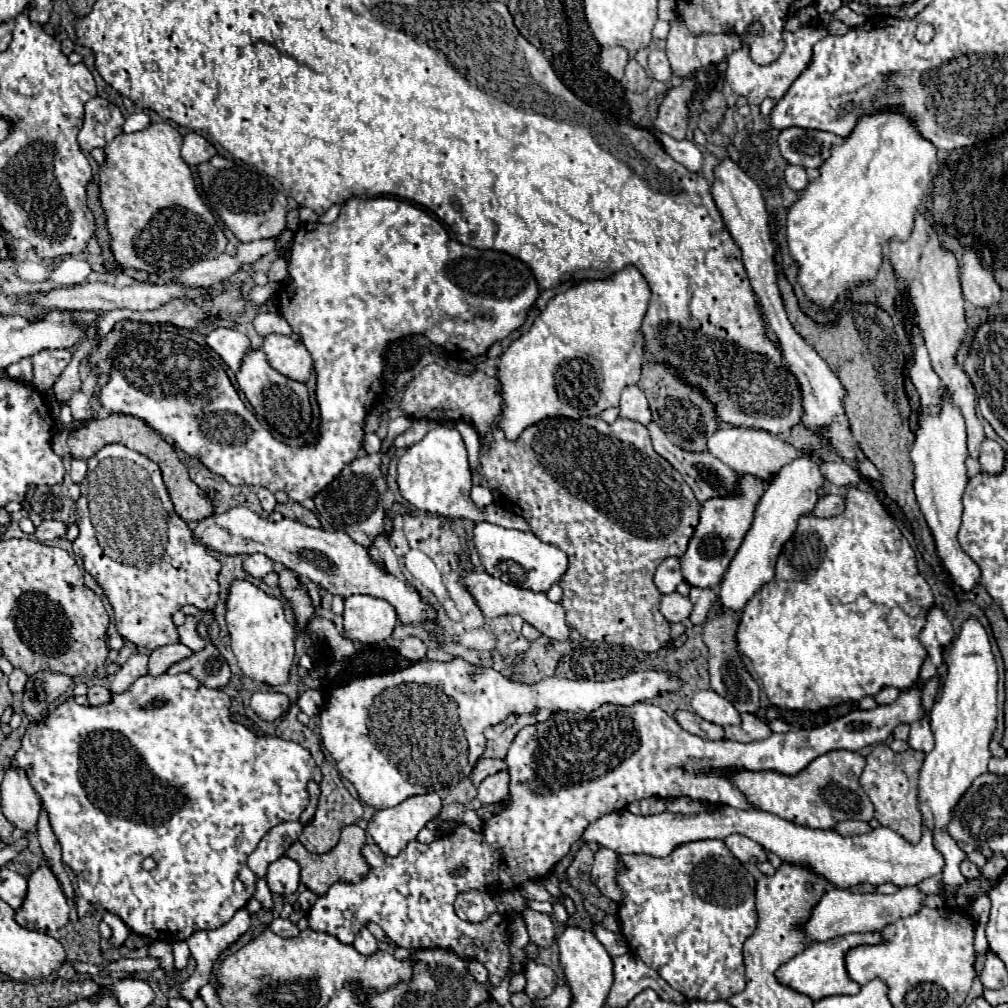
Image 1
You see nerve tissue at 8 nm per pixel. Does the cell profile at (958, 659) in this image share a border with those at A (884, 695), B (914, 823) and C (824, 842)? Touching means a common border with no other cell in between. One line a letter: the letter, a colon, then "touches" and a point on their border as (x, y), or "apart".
A: apart
B: touches (917, 791)
C: touches (936, 849)

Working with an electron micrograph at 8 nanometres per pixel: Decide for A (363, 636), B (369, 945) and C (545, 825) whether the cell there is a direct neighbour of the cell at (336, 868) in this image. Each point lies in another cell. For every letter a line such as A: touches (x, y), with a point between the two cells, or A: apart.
A: apart
B: apart
C: touches (356, 881)

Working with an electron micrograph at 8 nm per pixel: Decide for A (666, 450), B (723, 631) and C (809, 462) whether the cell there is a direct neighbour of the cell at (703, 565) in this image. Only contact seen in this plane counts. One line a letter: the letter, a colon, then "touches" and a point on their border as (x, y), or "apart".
A: touches (724, 494)
B: apart
C: touches (745, 535)

